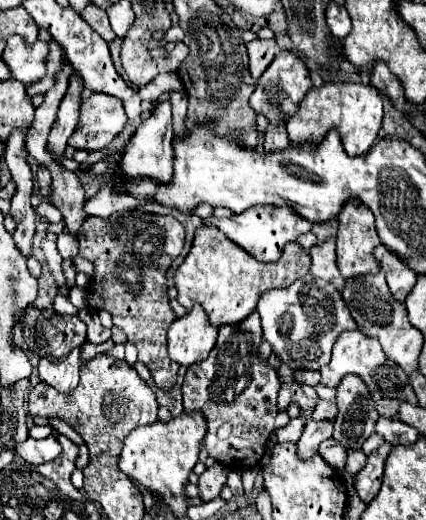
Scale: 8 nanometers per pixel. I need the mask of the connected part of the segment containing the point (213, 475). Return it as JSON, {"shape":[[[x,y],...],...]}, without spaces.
{"shape":[[[215,463],[213,467],[205,469],[205,473],[199,477],[201,499],[211,501],[211,499],[219,497],[223,485],[227,483],[227,475],[229,475],[229,469],[225,465],[221,465],[221,463]]]}

